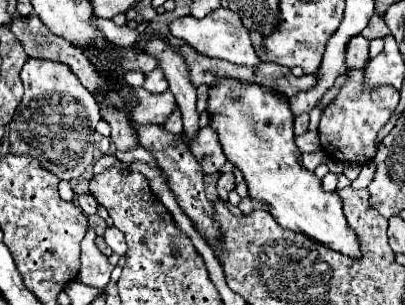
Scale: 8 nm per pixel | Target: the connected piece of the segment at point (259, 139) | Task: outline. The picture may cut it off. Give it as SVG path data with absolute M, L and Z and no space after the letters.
M220 79L218 85L210 87L208 111L212 113L210 127L220 135L220 143L224 147L228 161L242 171L244 181L248 183L250 197L268 205L270 215L276 219L276 223L280 227L302 233L334 251L342 253L342 255L356 257L356 259L362 257L358 237L354 235L354 231L348 227L348 223L344 219L340 197L336 193L326 193L322 189L320 179L302 165L302 159L300 159L302 153L298 151L298 147L294 143L294 117L290 113L288 101L282 95L270 93L266 87L258 87L256 83L240 83L236 79Z

